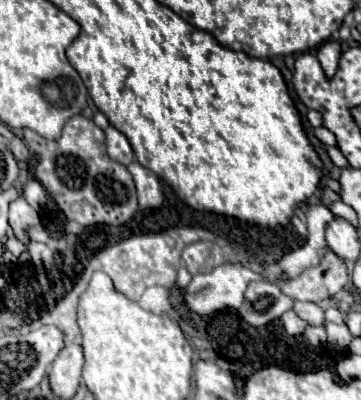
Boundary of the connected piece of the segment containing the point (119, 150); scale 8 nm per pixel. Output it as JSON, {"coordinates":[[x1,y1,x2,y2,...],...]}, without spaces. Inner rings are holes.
{"coordinates":[[112,125,108,129,104,129,106,133,106,149,108,149,108,157,122,163,122,165,130,165,134,161,134,153,132,147,126,139,126,135,122,135,118,129,114,129]]}

